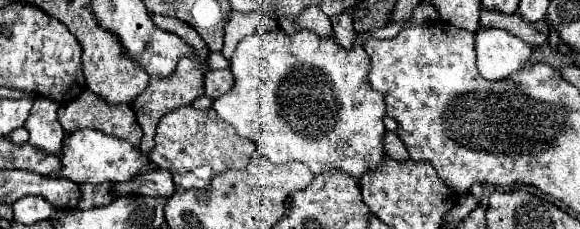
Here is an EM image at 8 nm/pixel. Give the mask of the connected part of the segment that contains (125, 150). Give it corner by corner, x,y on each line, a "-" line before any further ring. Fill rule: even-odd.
81,129
71,133
65,141
63,141
63,171
59,173
59,177
67,177
75,183
103,183
103,181
131,181
141,167
145,167
149,161
147,157
137,151
133,145
129,145
127,141
121,141
117,137
105,135
101,131
93,131
93,129

